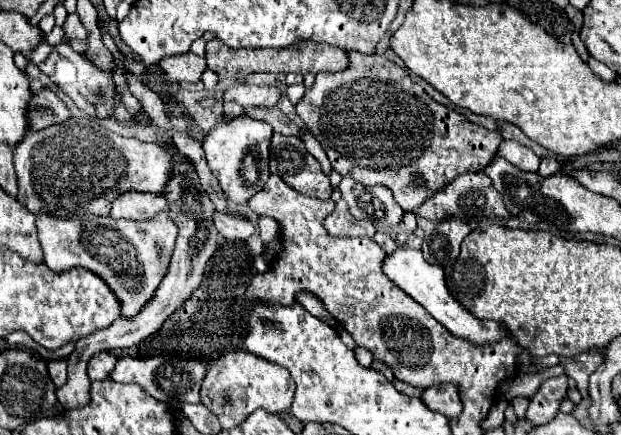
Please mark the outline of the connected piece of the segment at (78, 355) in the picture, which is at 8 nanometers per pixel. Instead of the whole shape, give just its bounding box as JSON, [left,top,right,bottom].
[57,165,219,409]

